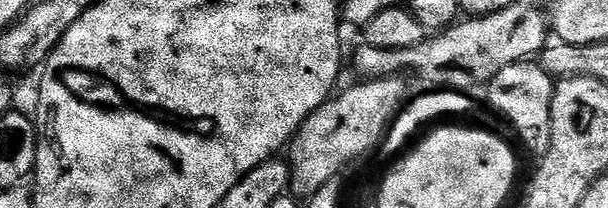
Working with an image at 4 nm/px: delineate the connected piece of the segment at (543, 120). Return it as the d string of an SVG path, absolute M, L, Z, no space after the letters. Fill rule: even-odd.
M529 59L510 67L502 67L494 79L487 82L488 101L520 132L524 145L535 155L543 155L550 147L550 111L556 90L556 81L539 63Z

